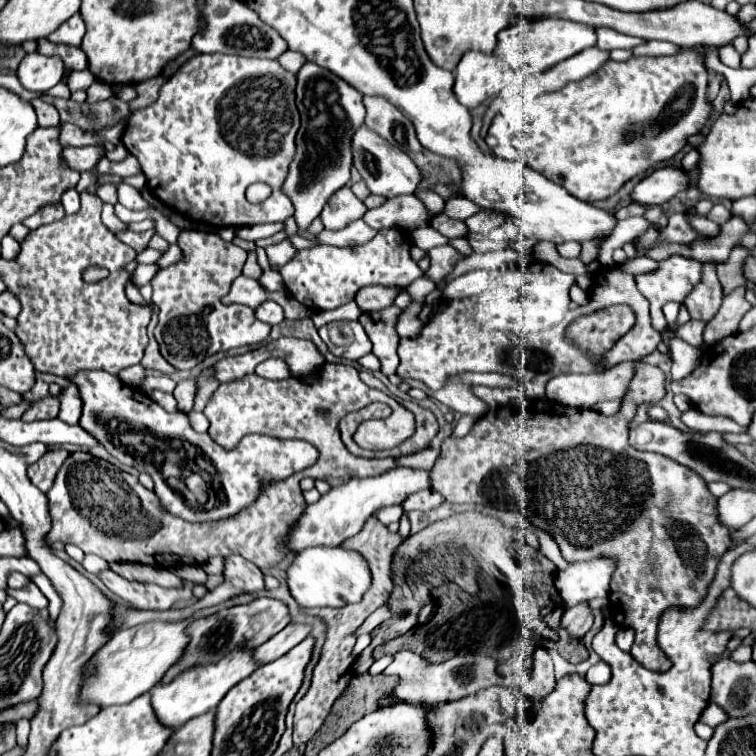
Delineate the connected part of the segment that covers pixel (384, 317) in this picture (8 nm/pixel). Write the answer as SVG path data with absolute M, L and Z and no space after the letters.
M393 304L381 311L363 313L359 317L359 323L367 331L371 343L373 343L373 353L379 357L381 371L385 375L395 373L395 369L399 365L399 357L397 357L399 335L397 335L395 325L397 325L397 319L401 313L403 313L403 309Z

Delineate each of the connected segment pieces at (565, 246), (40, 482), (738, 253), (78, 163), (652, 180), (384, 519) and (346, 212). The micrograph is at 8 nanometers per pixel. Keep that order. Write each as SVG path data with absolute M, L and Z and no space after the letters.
M561 243L557 245L557 251L561 257L579 257L581 253L581 243Z
M53 449L47 451L37 463L31 465L31 483L35 483L35 487L39 489L51 489L53 479L59 471L59 467L63 465L63 461L67 459L67 451L65 449Z
M737 245L731 251L726 262L716 265L717 276L725 295L729 295L735 287L746 284L742 268L748 256L749 251Z
M67 147L63 151L63 157L73 169L89 171L99 163L99 159L105 157L105 149L103 147Z
M661 167L633 187L631 199L641 205L661 205L675 197L679 191L685 191L687 185L689 181L683 169Z
M387 507L387 509L381 509L379 513L377 513L377 519L383 523L383 525L389 525L389 523L393 523L393 521L399 521L399 517L401 517L401 509L399 507Z
M343 187L329 199L329 205L325 205L325 209L321 211L321 221L325 223L325 229L337 231L349 225L351 221L361 219L365 211L365 203L357 199L349 187Z

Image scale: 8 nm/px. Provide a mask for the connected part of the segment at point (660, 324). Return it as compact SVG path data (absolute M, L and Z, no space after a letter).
M673 255L659 263L659 271L649 275L637 275L637 287L651 303L651 323L659 333L667 331L663 317L663 305L669 301L683 301L691 289L701 281L703 263L687 257Z

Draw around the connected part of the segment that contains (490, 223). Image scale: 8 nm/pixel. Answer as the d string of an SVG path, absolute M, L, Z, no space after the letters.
M477 213L469 219L465 219L465 225L469 227L471 233L477 233L477 235L487 235L491 229L495 229L497 225L505 223L505 215L503 213Z

